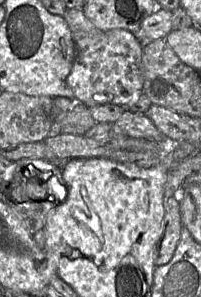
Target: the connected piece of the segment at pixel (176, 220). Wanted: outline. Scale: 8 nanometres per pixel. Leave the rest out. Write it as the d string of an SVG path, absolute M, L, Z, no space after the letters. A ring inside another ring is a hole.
M164 198L163 234L158 246L156 266L167 264L173 257L181 236L180 205L176 198Z

